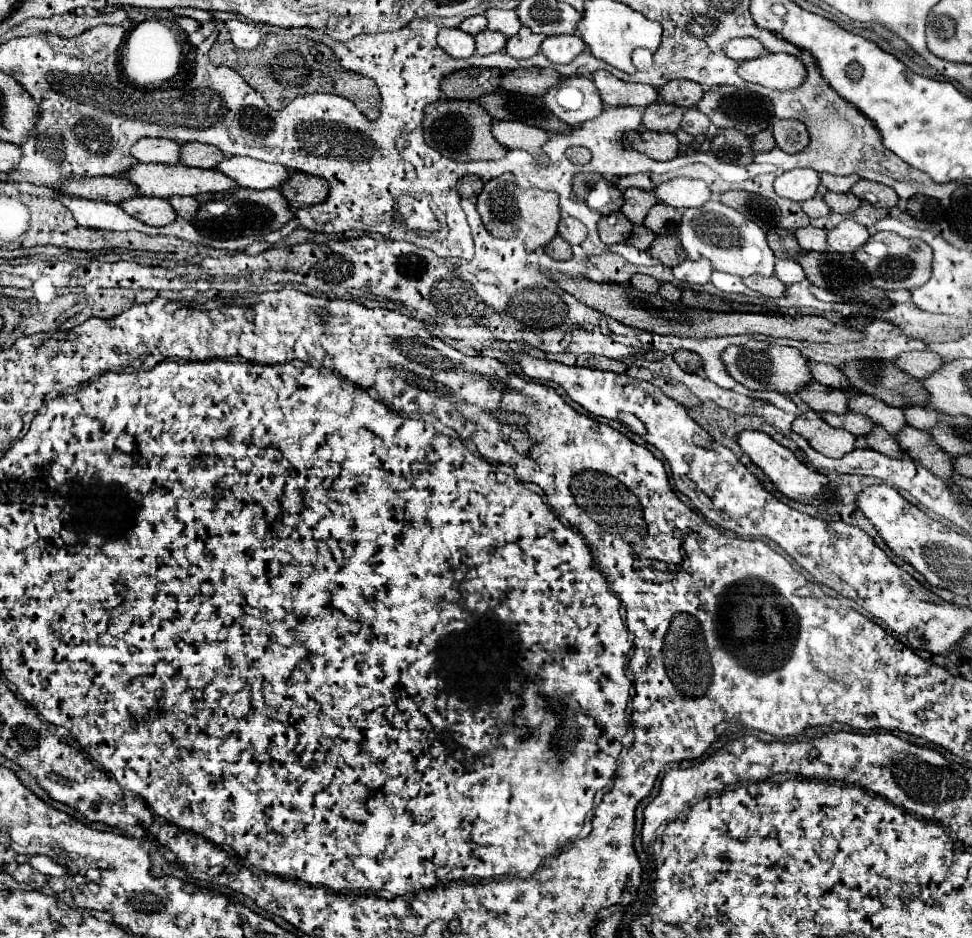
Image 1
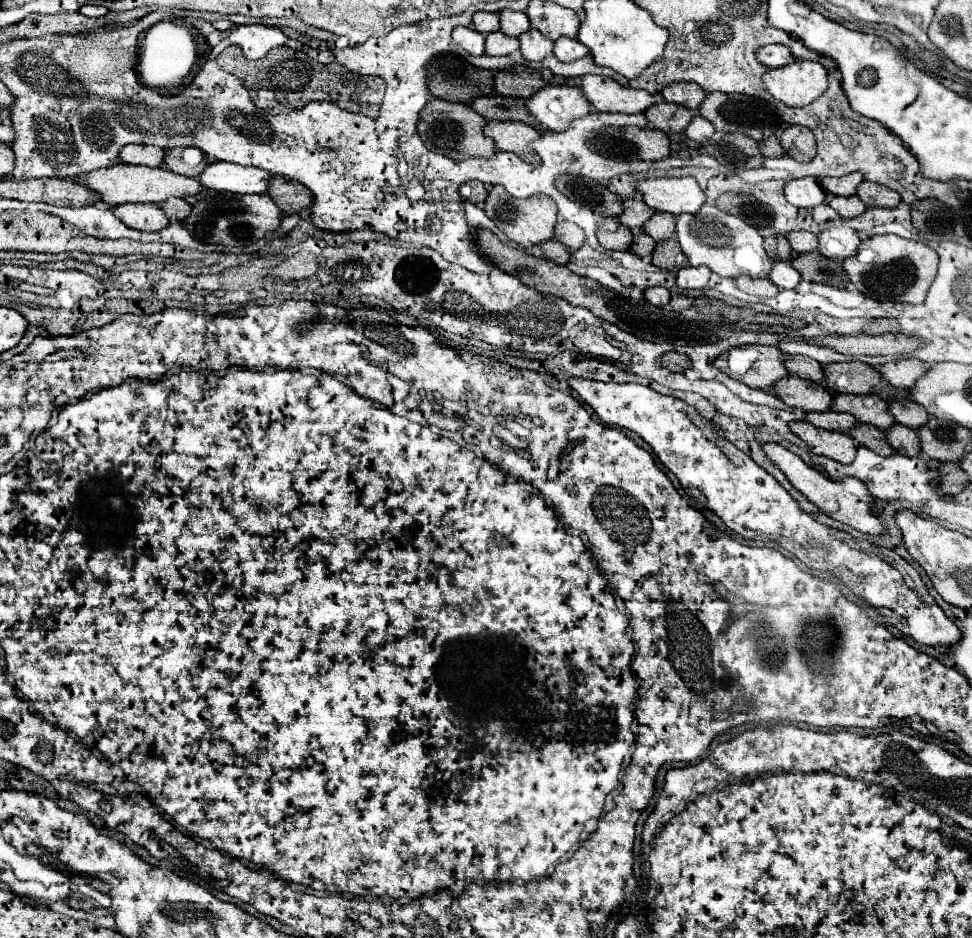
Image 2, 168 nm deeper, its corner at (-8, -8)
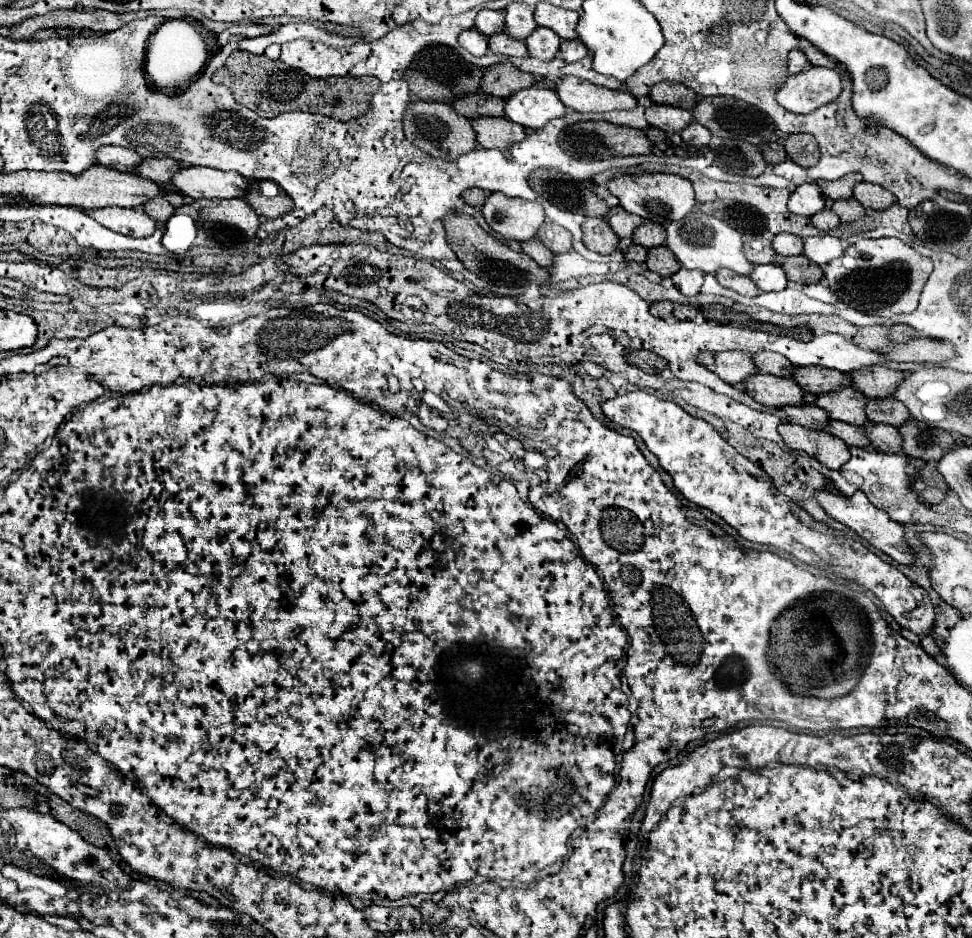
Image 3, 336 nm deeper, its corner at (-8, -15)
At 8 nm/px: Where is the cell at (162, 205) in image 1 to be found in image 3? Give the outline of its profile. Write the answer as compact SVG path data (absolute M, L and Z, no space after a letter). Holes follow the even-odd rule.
M97 208L97 210L85 210L91 218L95 218L101 226L127 234L133 238L145 238L155 232L155 222L143 212L143 208Z

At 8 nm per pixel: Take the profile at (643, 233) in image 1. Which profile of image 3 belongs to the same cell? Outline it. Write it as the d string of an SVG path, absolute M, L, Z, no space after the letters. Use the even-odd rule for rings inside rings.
M629 244L629 246L625 246L625 250L623 250L623 256L625 256L625 260L633 260L633 262L645 262L645 258L647 258L647 250L643 248L643 246L639 246L639 244Z

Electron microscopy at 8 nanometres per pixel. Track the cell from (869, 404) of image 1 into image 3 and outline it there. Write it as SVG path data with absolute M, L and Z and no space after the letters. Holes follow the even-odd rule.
M843 388L839 392L829 392L817 396L815 404L823 408L833 420L841 420L855 426L865 426L867 414L863 414L863 408L867 404L867 398L857 388Z

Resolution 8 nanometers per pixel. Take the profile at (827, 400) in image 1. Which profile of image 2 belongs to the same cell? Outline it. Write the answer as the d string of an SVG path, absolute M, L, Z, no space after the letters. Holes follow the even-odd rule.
M797 375L783 377L771 385L771 391L789 407L803 411L827 411L831 409L831 393L819 383L805 381Z

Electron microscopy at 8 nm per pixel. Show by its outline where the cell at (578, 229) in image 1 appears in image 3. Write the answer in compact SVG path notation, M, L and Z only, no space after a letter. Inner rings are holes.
M545 222L539 230L539 240L549 248L553 250L555 254L563 254L563 252L569 252L573 248L573 236L567 228L559 226L559 224L553 224L553 222Z

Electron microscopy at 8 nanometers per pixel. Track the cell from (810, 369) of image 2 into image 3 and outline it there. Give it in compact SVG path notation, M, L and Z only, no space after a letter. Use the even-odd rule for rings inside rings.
M759 352L753 358L755 358L755 364L757 364L759 372L773 374L773 376L783 376L783 378L793 378L795 366L785 356L773 354L773 352Z

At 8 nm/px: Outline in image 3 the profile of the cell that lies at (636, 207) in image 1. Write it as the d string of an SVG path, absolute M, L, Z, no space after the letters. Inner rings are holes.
M613 206L609 212L609 226L615 230L615 234L621 240L631 240L635 228L643 222L639 216L631 216L631 212L623 212L623 208Z

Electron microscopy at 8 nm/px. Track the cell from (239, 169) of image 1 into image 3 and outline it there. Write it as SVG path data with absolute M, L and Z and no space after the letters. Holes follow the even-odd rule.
M189 166L179 170L171 180L177 190L191 198L243 198L251 186L237 172L223 172L205 166Z

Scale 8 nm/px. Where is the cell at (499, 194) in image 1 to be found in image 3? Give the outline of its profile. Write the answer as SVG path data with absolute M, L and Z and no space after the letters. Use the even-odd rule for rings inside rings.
M493 192L483 204L483 216L487 224L505 240L527 242L537 238L539 228L545 222L545 210L539 202L523 198L507 198L501 192Z

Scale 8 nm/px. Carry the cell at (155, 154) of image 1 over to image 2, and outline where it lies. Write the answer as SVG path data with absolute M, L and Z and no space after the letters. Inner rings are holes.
M125 145L119 151L119 159L123 163L159 167L163 165L163 149L153 147L153 145Z

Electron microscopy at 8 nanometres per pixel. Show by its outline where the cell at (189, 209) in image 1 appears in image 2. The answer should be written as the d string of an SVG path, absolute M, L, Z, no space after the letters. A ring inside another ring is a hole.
M177 197L165 199L159 207L165 211L165 215L167 215L171 221L183 221L183 219L191 213L191 205L189 205L185 199L177 199Z

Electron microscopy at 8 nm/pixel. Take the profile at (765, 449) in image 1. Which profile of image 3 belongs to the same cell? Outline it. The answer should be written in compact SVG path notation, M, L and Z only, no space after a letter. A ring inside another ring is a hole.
M815 490L815 500L819 502L819 506L829 514L833 516L837 522L845 524L847 528L855 530L863 540L867 540L871 546L875 546L877 550L885 552L887 556L891 556L893 560L897 560L899 564L913 564L915 558L913 558L913 552L909 550L905 538L903 538L903 526L899 522L895 522L885 510L873 506L869 502L869 498L857 490L851 498L847 496L839 496L839 494L831 494L827 490Z

